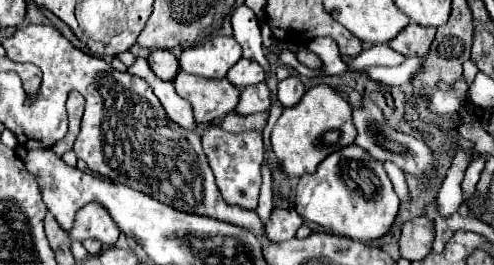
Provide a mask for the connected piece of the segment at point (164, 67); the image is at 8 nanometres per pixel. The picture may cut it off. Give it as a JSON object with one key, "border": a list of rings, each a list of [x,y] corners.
{"border":[[[157,49],[157,51],[149,51],[147,55],[147,63],[149,67],[153,69],[153,73],[163,79],[163,81],[169,81],[175,77],[177,69],[179,69],[179,61],[175,59],[175,55],[171,51],[165,51],[165,49]]]}

